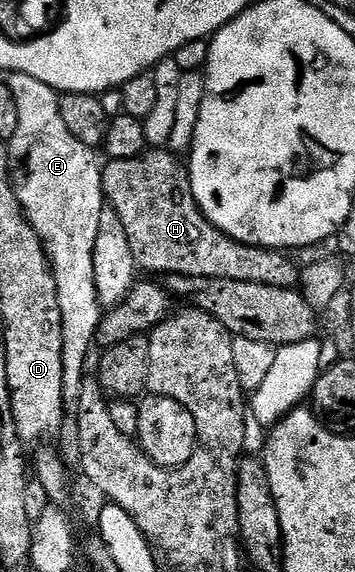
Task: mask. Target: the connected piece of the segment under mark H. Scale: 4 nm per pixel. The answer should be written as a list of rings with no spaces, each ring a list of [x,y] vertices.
[[[153,148],[151,151],[145,151],[141,157],[134,159],[118,159],[117,161],[108,161],[103,166],[104,175],[104,199],[105,202],[114,210],[118,211],[118,219],[122,219],[122,227],[126,227],[126,239],[130,239],[130,251],[134,255],[137,266],[141,270],[149,269],[152,273],[160,273],[159,275],[167,275],[177,273],[178,275],[190,275],[191,277],[205,277],[206,279],[238,279],[239,281],[249,281],[250,283],[266,283],[270,287],[282,287],[290,289],[299,286],[301,266],[298,267],[291,261],[287,252],[279,249],[259,249],[257,245],[244,245],[240,241],[235,241],[226,236],[222,231],[218,231],[218,227],[214,227],[204,218],[204,212],[198,207],[198,203],[194,199],[194,191],[192,190],[192,178],[189,170],[186,168],[179,156],[171,151],[165,151],[163,148]]]

